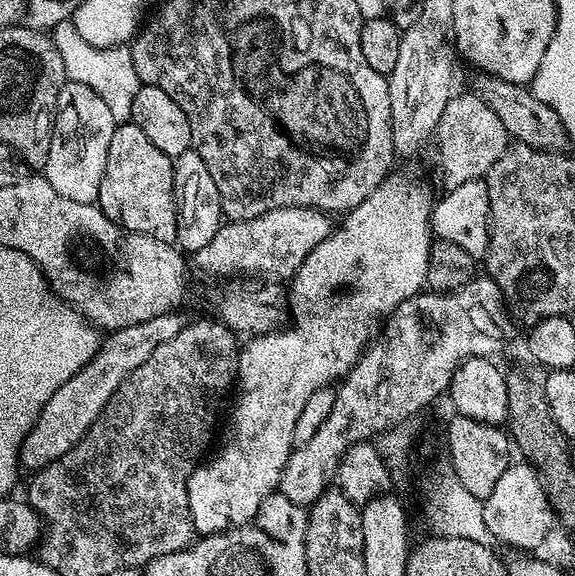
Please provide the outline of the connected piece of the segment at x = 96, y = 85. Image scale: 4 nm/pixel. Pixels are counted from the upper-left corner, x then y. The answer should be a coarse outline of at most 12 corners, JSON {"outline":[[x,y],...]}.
{"outline":[[63,21],[51,30],[66,78],[128,122],[142,86],[132,52],[100,49]]}

